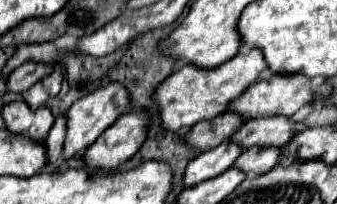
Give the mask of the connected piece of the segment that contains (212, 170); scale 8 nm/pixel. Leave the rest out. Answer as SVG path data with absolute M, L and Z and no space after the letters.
M223 142L217 148L211 148L207 152L201 152L197 158L193 158L187 164L185 170L185 186L195 186L203 180L211 180L219 174L223 174L225 170L229 170L235 160L239 158L239 154L243 152L243 148L235 142Z

